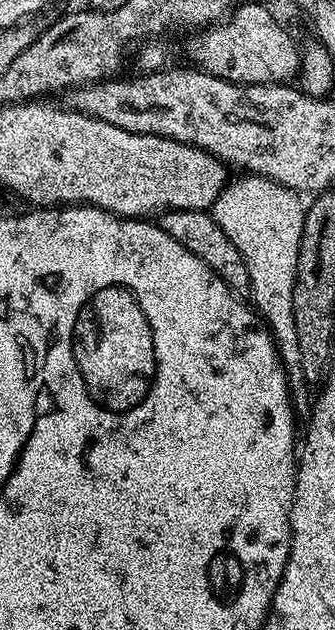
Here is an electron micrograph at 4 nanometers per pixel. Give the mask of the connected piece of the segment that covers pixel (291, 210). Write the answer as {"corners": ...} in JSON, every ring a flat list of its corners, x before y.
{"corners":[[248,174,247,179,228,182,227,186,217,197,217,201,209,208,211,214,233,245,237,245,237,253,247,266,251,289,250,302,254,310,261,316,266,330,270,331,275,348,279,350,279,359,287,373,287,381,292,392,299,393,305,387,303,370,301,369,301,349,297,345,297,325,293,322,293,285,295,284,295,270,297,269,297,253,303,236,303,217,305,203,291,188,275,183,272,179,264,179,261,175]]}

